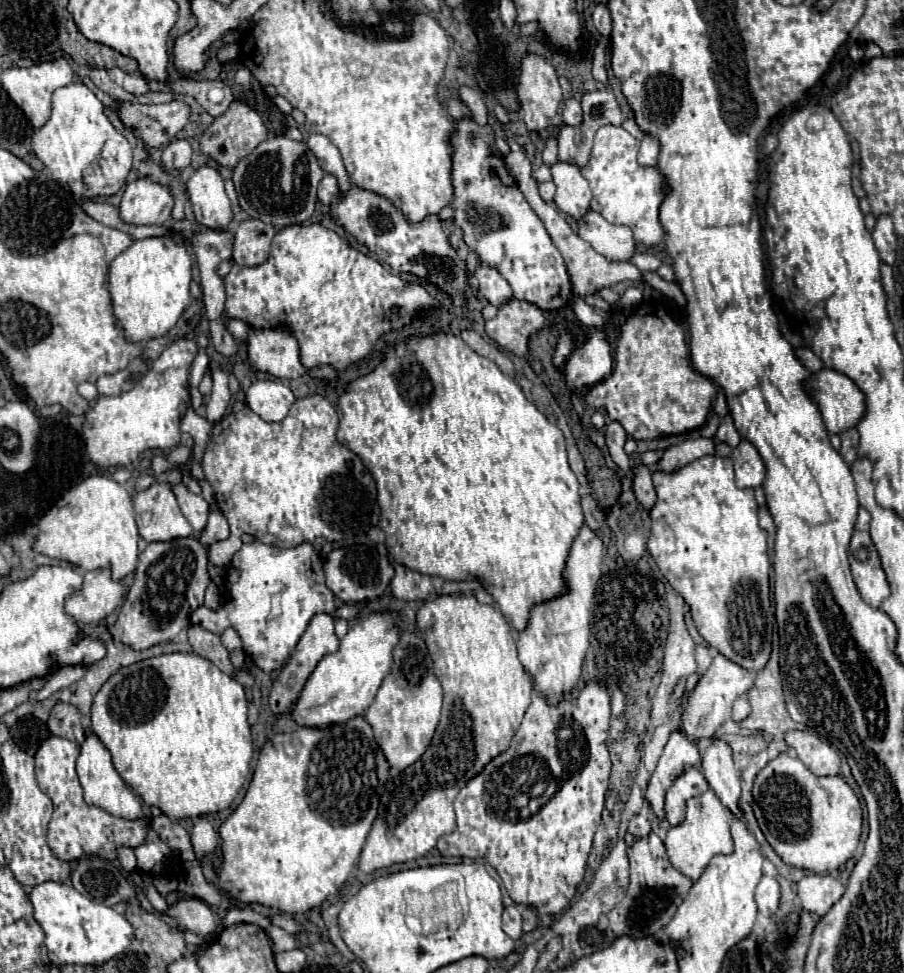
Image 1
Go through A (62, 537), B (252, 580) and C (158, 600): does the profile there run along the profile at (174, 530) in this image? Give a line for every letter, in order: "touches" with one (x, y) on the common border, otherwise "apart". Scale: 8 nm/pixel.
A: touches (136, 526)
B: apart
C: touches (170, 539)

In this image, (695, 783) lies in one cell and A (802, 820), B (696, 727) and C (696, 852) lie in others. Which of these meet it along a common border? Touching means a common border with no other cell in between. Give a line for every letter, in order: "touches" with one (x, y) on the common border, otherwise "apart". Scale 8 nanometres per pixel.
A: apart
B: apart
C: touches (685, 807)

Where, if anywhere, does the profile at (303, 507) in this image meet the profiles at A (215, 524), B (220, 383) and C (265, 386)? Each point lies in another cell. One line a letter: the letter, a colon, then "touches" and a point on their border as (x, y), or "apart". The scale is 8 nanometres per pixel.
A: touches (228, 526)
B: touches (221, 418)
C: touches (264, 419)

